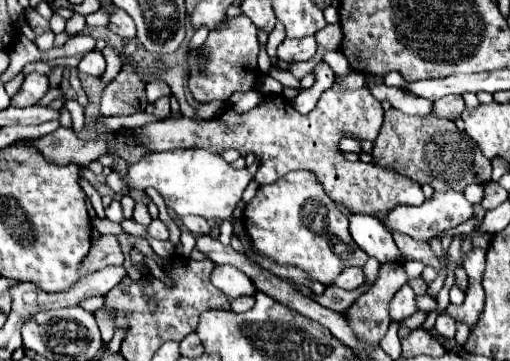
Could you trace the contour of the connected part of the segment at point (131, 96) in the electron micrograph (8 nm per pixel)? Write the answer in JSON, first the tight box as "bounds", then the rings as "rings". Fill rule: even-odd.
{"bounds":[102,57,146,115],"rings":[[[126,57],[126,63],[118,77],[104,89],[102,93],[102,115],[134,115],[142,107],[146,107],[146,93],[144,93],[144,81],[138,75],[136,65],[130,57]]]}

